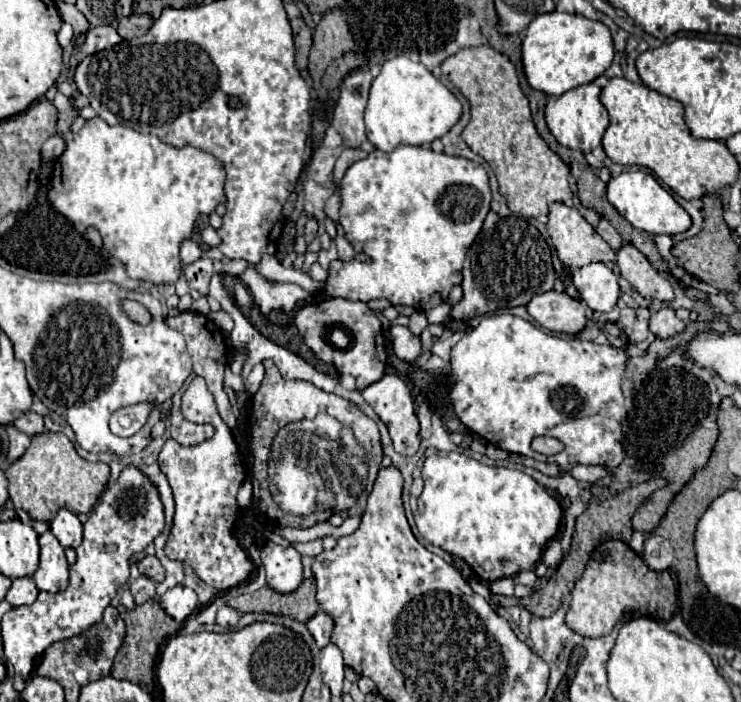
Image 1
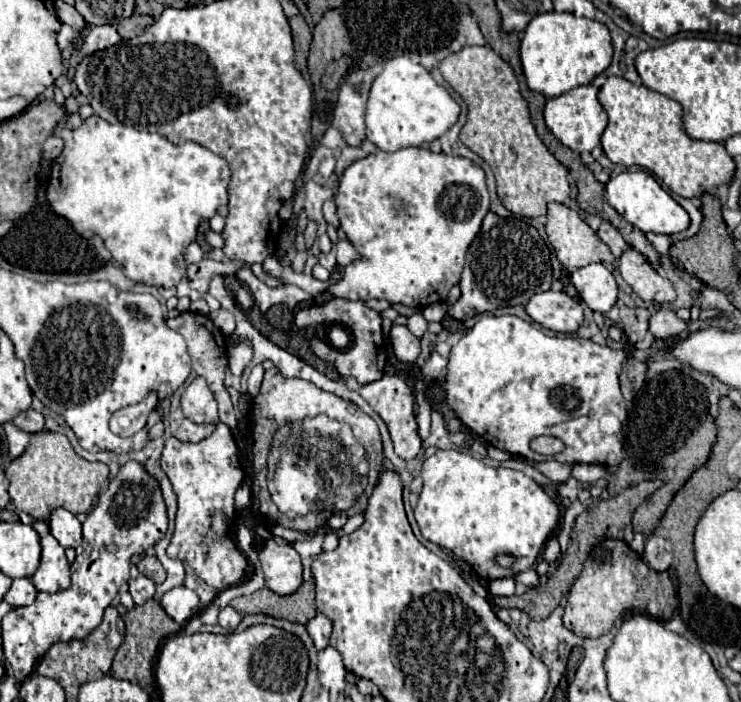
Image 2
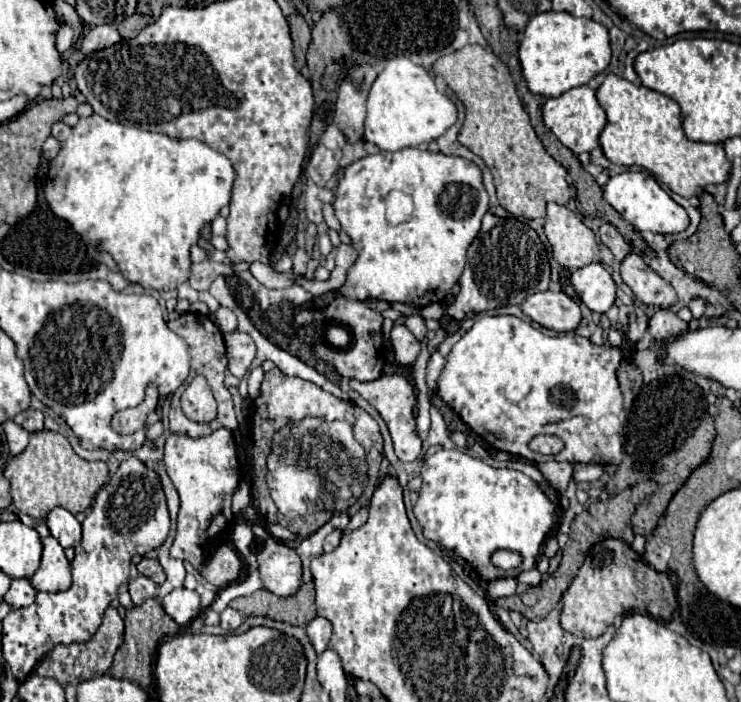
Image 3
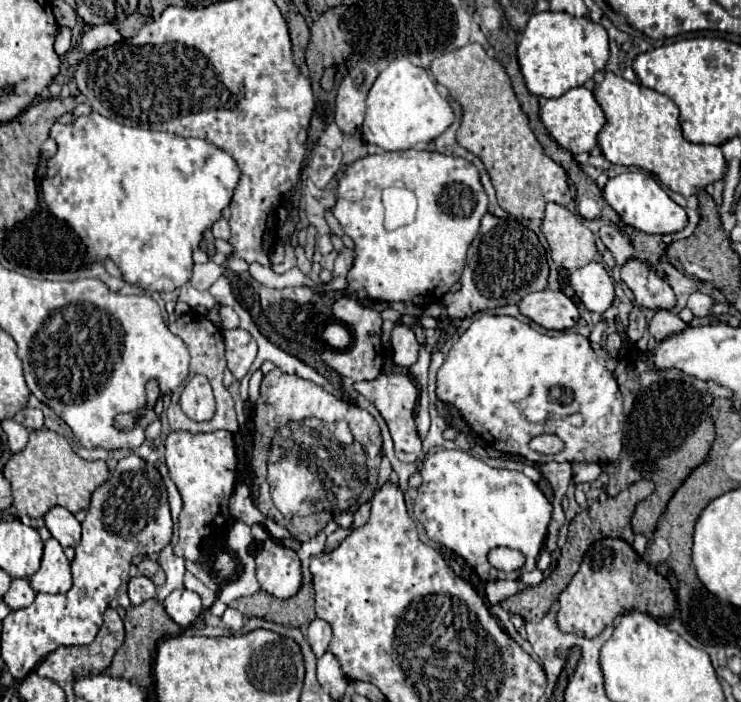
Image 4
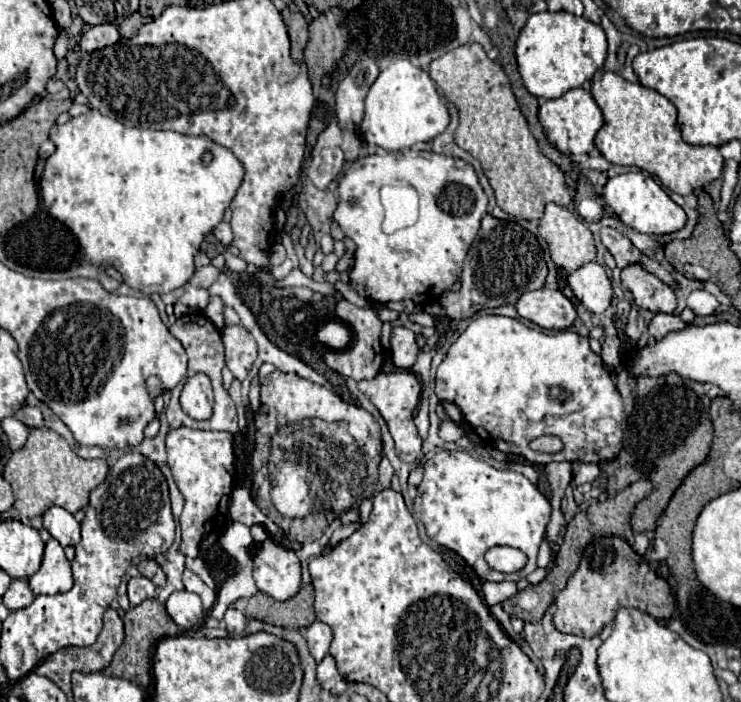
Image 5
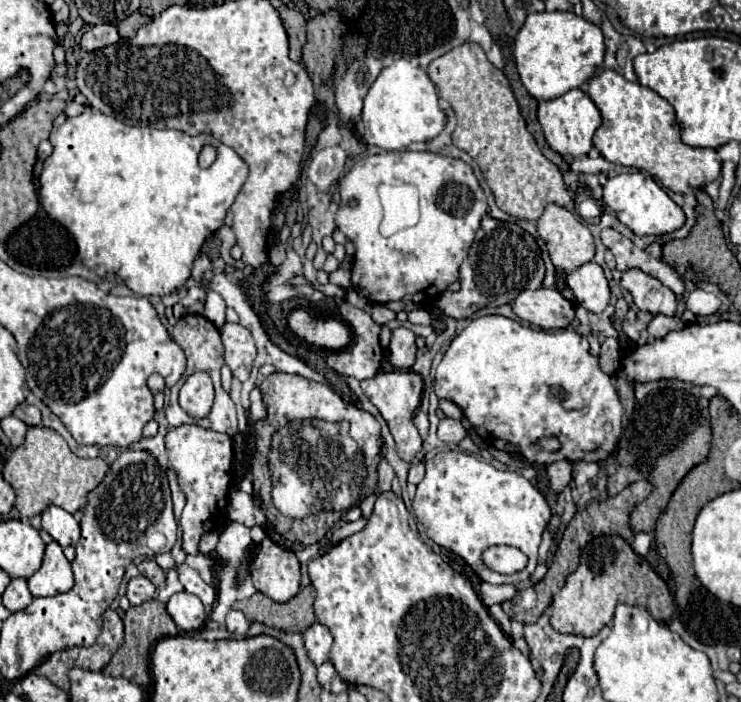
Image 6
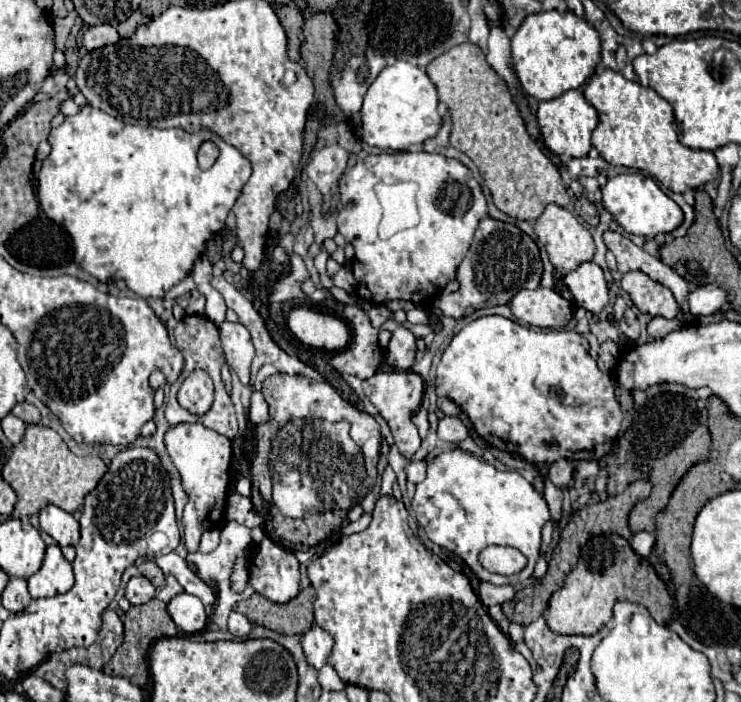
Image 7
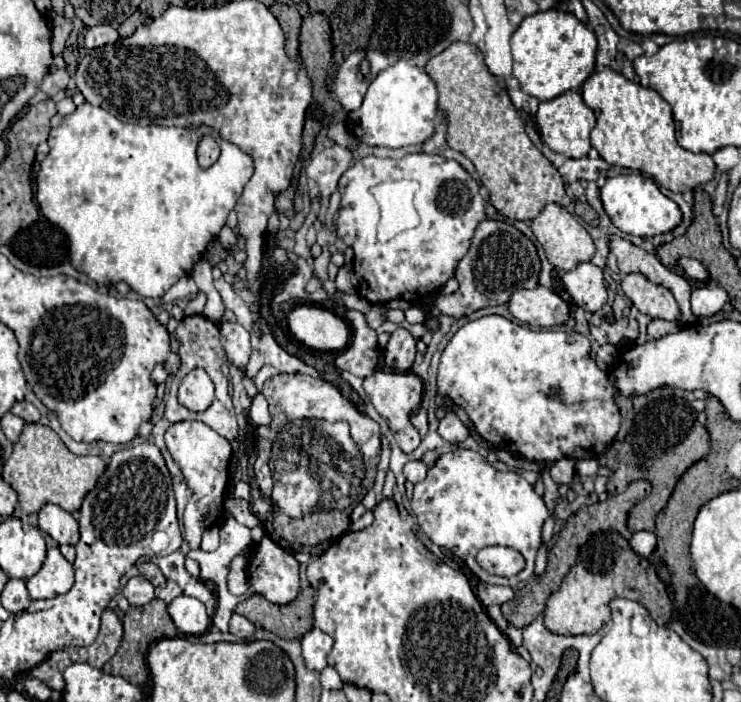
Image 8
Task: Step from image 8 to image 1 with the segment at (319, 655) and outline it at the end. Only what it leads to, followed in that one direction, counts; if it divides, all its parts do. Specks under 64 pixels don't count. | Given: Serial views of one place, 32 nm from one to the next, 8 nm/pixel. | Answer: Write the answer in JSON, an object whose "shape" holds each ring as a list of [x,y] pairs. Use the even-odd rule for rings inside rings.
{"shape":[[[318,610],[306,624],[308,624],[308,628],[310,628],[310,632],[316,638],[316,642],[318,642],[320,648],[324,648],[326,644],[330,644],[330,634],[334,630],[334,620],[326,612]]]}

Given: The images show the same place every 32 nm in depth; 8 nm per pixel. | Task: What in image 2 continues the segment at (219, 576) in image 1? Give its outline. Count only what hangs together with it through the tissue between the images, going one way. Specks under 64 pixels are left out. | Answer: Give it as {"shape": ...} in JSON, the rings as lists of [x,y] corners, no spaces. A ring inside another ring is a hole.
{"shape":[[[218,424],[210,438],[196,444],[168,438],[160,456],[160,466],[178,498],[176,526],[166,548],[168,558],[186,562],[206,584],[216,590],[238,584],[248,570],[248,560],[244,560],[244,554],[236,548],[230,530],[236,518],[234,494],[242,484],[244,472],[240,468],[238,448],[230,428],[226,424]]]}

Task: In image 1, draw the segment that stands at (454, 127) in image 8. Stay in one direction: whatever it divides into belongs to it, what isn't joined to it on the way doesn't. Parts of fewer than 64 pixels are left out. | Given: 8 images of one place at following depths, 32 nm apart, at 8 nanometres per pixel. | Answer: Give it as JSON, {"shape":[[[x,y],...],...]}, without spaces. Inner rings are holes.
{"shape":[[[484,44],[462,48],[446,58],[442,62],[442,74],[460,88],[472,106],[472,118],[462,138],[494,170],[500,194],[508,200],[508,208],[526,218],[538,218],[548,214],[552,202],[568,204],[572,200],[568,184],[570,166],[560,160],[536,132],[528,98],[520,90],[514,64],[490,44]]]}

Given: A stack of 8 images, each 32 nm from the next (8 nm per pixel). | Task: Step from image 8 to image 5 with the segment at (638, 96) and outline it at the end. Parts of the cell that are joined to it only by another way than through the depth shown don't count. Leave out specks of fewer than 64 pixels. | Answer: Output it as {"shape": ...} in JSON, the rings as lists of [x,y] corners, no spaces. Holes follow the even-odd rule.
{"shape":[[[604,72],[602,80],[594,80],[590,92],[604,114],[604,126],[596,134],[596,146],[608,162],[646,170],[680,196],[688,196],[720,178],[724,168],[720,150],[686,144],[676,128],[676,106],[666,96],[642,84],[628,82],[614,72]]]}

